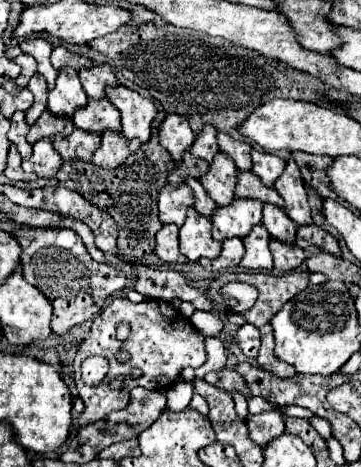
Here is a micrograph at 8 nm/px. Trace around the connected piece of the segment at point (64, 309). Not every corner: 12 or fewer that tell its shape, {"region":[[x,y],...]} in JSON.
{"region":[[24,227],[24,279],[54,335],[94,319],[128,283],[70,229]]}

